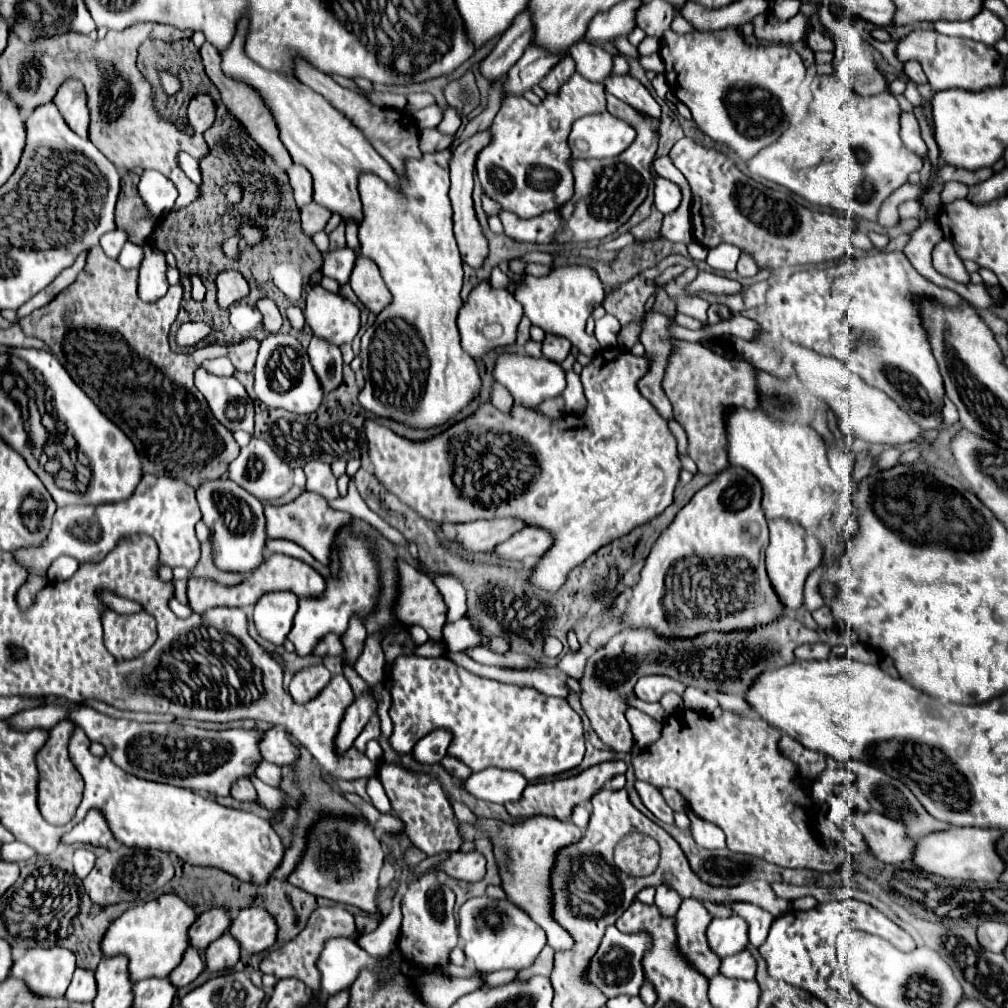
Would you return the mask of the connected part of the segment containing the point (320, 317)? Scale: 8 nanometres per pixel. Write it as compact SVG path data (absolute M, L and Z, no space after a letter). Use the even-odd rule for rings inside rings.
M311 287L307 291L303 313L313 337L337 347L351 343L359 331L357 305L323 287Z

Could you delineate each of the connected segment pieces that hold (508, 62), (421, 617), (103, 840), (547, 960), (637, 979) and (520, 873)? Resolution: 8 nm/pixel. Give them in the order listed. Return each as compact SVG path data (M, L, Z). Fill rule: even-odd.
M519 13L511 27L501 35L499 43L491 51L491 55L481 63L481 71L489 79L501 79L507 71L521 59L525 49L533 43L533 23L531 13Z
M399 561L399 601L395 605L397 617L405 625L421 625L429 639L443 643L443 625L447 623L447 605L439 589L431 579L411 567L405 561Z
M89 811L83 823L75 825L69 833L65 833L61 843L83 843L93 847L107 847L113 841L111 831L107 831L107 823L103 823L103 815L99 811Z
M545 945L545 949L535 959L535 963L527 969L521 969L517 977L519 979L529 979L533 975L551 975L551 969L553 969L553 949L549 945Z
M615 925L607 927L601 945L587 967L589 983L595 985L607 999L613 999L617 995L639 995L639 989L643 985L639 959L643 959L643 951L647 951L647 939L643 939L643 935L623 935Z
M531 817L519 825L505 825L499 821L489 821L489 819L481 819L479 823L485 831L489 831L491 841L495 845L495 857L499 861L503 889L509 901L521 907L537 925L543 927L543 931L547 933L547 943L555 951L563 951L571 947L571 935L567 935L567 931L563 931L563 927L559 927L551 919L551 911L549 911L551 895L547 895L547 891L551 889L547 887L547 871L551 871L551 859L555 859L555 851L559 851L559 847L565 847L567 843L575 843L575 839L581 839L583 833L571 821L559 821L551 817ZM503 843L507 843L507 849L509 849L507 853L511 855L511 867L503 863L503 853L501 853Z

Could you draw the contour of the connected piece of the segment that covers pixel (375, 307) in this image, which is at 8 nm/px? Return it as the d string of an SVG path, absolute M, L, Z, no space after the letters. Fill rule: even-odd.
M357 257L353 273L351 273L351 289L359 297L359 301L371 311L379 313L389 303L391 293L387 291L383 277L379 275L379 267L371 263L367 257Z

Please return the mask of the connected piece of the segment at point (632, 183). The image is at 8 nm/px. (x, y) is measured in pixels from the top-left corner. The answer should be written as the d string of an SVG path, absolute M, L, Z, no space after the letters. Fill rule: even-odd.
M607 93L607 111L637 131L631 147L613 159L571 159L575 193L559 209L547 211L533 219L519 219L515 213L501 211L499 219L509 239L521 243L583 243L605 239L613 235L623 223L627 223L635 209L645 201L649 185L653 181L649 169L657 153L659 121L641 115L627 103L615 99L611 93Z

